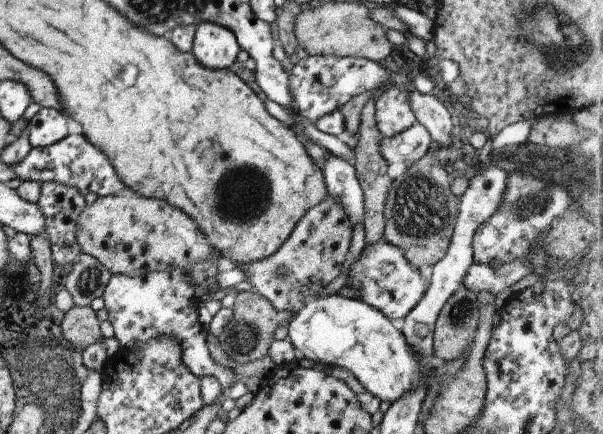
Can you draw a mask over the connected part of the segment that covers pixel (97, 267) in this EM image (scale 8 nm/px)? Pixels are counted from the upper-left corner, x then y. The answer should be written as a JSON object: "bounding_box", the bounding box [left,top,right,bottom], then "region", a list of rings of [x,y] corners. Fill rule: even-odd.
{"bounding_box":[63,252,111,307],"region":[[[83,252],[71,270],[63,274],[63,284],[71,293],[75,305],[89,307],[95,298],[102,296],[111,275],[97,257]]]}

